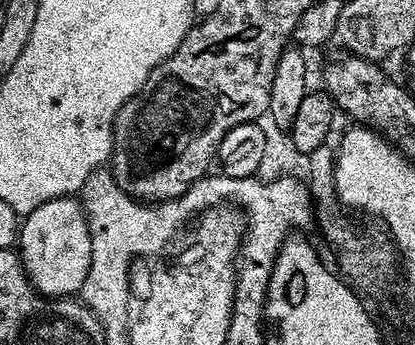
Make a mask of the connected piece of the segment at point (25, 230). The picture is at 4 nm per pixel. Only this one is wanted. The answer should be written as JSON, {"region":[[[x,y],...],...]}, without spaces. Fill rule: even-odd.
{"region":[[[74,197],[53,199],[21,220],[20,234],[16,239],[17,246],[22,246],[20,262],[26,269],[30,286],[39,296],[73,296],[89,275],[94,239],[86,224],[86,215],[76,200]]]}

